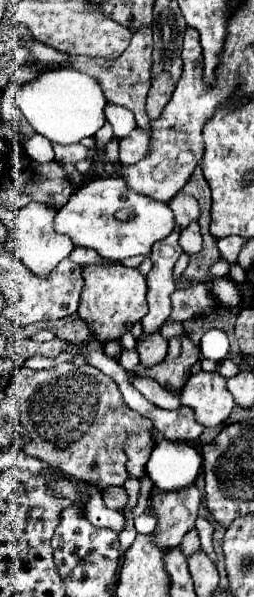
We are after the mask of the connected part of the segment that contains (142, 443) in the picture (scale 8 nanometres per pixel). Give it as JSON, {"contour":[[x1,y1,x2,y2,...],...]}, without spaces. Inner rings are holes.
{"contour":[[151,430,139,432,139,434,127,434,123,442,123,450,127,454,127,474,129,478,141,480,145,476,145,464,149,460,149,454,153,450,153,438]]}

